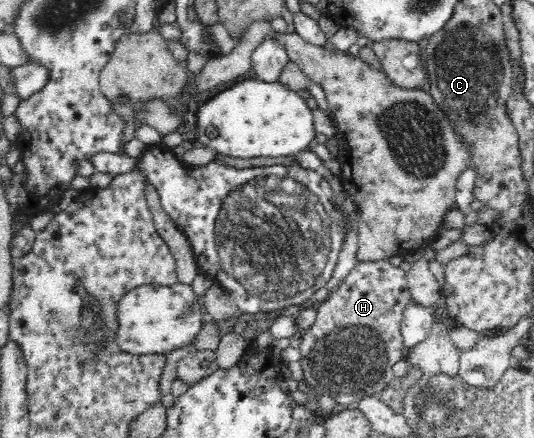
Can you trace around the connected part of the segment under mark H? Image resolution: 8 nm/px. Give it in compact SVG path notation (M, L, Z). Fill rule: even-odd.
M389 260L357 263L347 278L331 291L327 299L318 304L316 320L305 332L299 334L304 379L312 390L329 393L344 407L356 405L364 396L379 394L382 388L394 378L392 367L405 359L400 324L405 308L413 304L406 282L406 272L391 266Z

